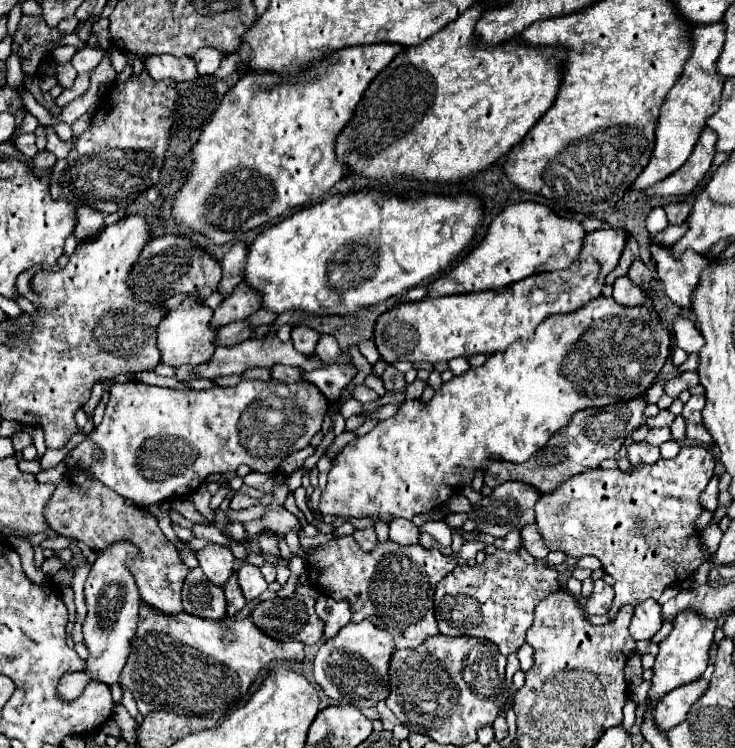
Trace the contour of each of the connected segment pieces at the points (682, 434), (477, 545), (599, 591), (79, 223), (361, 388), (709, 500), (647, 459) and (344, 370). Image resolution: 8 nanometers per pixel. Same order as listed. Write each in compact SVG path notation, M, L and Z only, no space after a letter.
M676 416L676 420L672 422L672 440L676 440L678 444L686 444L686 422L684 422L684 416Z
M464 542L464 546L460 548L458 556L464 558L464 560L470 560L470 558L474 558L480 550L484 550L484 542Z
M594 580L594 590L586 598L583 609L588 614L608 614L612 598L614 598L612 586L608 586L604 580Z
M78 208L74 236L80 242L94 238L102 230L102 226L104 226L104 214L100 214L96 210L88 210L88 208Z
M358 384L358 386L354 388L354 398L356 398L358 402L366 404L366 402L372 402L372 400L376 400L376 398L378 398L378 394L376 394L372 388L368 388L366 384Z
M714 476L708 486L706 492L702 494L702 506L706 510L716 510L718 508L718 476Z
M632 442L626 450L632 464L652 464L660 458L660 450L648 442Z
M352 362L346 364L330 364L324 368L316 368L312 372L306 372L304 378L320 388L320 392L328 398L328 402L334 402L340 398L340 392L346 384L352 382L356 376L356 366Z

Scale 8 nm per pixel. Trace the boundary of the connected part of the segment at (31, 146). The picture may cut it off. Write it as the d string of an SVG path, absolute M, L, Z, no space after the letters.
M20 134L20 136L14 140L14 146L16 146L24 156L32 158L32 156L38 152L34 140L36 140L36 138L34 138L32 134Z

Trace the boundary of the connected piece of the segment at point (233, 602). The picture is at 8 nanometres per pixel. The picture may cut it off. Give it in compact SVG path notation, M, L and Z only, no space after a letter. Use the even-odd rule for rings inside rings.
M236 574L230 578L230 582L224 584L224 592L226 592L226 600L228 600L228 616L234 616L238 614L244 604L246 604L246 598L238 586L238 580L236 580Z

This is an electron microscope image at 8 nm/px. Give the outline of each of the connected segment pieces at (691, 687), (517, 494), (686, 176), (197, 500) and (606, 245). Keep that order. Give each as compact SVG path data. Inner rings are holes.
M696 680L690 684L684 684L672 692L668 692L662 702L658 702L656 710L654 710L654 718L656 718L656 726L662 732L668 732L670 728L678 726L680 722L686 720L686 714L690 712L692 704L700 698L700 694L708 688L706 680Z
M504 482L500 486L494 488L494 492L486 498L482 498L482 502L476 506L474 504L474 512L470 512L470 520L476 522L476 528L484 534L490 534L494 538L504 538L506 534L510 534L512 530L520 530L528 524L534 524L534 506L540 500L540 492L526 482Z
M704 128L700 134L698 144L694 146L692 156L686 160L686 164L676 170L672 176L668 176L666 180L650 186L646 192L646 196L686 196L694 190L694 186L702 180L702 176L708 172L712 160L716 154L716 134L712 128Z
M200 486L200 490L196 490L196 492L192 494L192 500L194 500L194 506L200 508L200 512L206 514L206 518L208 518L210 522L214 522L214 512L209 508L212 495L208 492L207 486Z
M606 226L596 232L586 234L584 242L584 254L580 254L580 262L576 266L570 266L568 270L556 270L556 272L542 272L528 276L524 280L514 282L512 286L504 286L500 290L484 290L484 292L470 292L470 294L450 294L450 296L436 296L436 298L424 298L418 302L402 302L384 314L378 316L374 326L374 344L382 358L390 364L398 360L408 362L440 362L440 360L452 360L456 356L472 356L472 354L492 354L492 352L504 352L512 342L518 340L530 340L534 336L536 326L552 316L552 314L566 314L574 312L580 306L586 306L590 300L598 298L604 288L604 278L608 272L612 272L626 248L628 232L624 228Z

